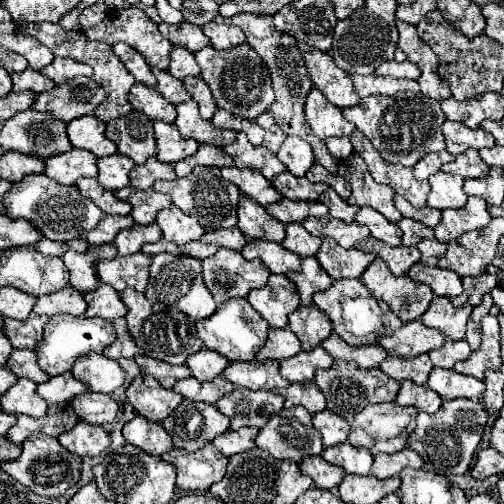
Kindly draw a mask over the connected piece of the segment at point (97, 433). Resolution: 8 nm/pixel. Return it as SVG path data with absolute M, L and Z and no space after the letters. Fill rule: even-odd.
M80 421L72 431L62 433L58 441L70 453L80 457L96 457L110 445L110 437L100 425L90 425L84 421Z

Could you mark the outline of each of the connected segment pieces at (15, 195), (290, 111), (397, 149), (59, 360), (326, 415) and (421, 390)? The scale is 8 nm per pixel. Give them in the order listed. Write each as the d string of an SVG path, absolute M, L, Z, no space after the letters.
M44 173L26 175L20 183L14 183L12 189L4 197L6 213L12 219L30 221L44 237L54 241L70 241L78 239L82 233L94 229L104 213L86 197L78 193L76 185L60 185L58 181L48 179Z
M240 13L240 15L236 15L236 25L244 31L248 45L254 51L258 51L258 55L268 65L268 71L270 71L270 77L272 77L272 89L274 89L274 95L276 95L276 101L272 103L270 111L274 113L274 117L276 117L278 125L282 127L282 131L286 135L296 135L296 137L306 139L310 143L314 155L316 155L316 161L322 167L326 167L330 173L336 173L338 171L338 159L328 153L324 141L320 141L318 137L314 137L314 133L310 131L310 125L308 125L308 121L304 117L304 103L306 103L306 97L308 97L308 93L310 93L310 89L314 85L312 85L312 79L310 79L308 71L306 71L306 61L302 57L302 51L298 47L296 37L292 37L290 33L278 31L274 27L270 15Z
M396 93L392 97L374 95L360 99L358 105L342 109L344 117L356 125L378 149L378 153L388 163L400 163L404 167L414 167L426 153L444 149L442 123L446 121L436 99L426 97L424 93Z
M54 315L44 325L42 341L36 347L38 353L38 365L50 375L62 375L72 369L72 365L88 355L88 353L102 353L106 347L110 347L116 341L114 325L106 319L90 319L90 317L72 317L72 315Z
M320 411L318 415L314 415L314 427L322 433L322 441L324 447L334 447L346 441L348 437L348 421L332 411Z
M406 379L406 381L402 381L396 403L402 405L402 407L410 405L410 407L416 407L418 411L436 413L440 409L440 405L442 405L442 397L436 391L432 391L430 387L416 385L414 381Z

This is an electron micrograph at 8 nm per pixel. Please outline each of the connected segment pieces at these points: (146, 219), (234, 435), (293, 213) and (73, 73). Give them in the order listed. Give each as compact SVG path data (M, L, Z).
M124 187L124 189L118 189L114 191L114 195L122 201L128 201L132 205L132 217L138 225L148 225L148 223L154 223L156 221L156 213L160 209L166 209L172 205L172 199L166 195L166 193L158 193L154 189L146 189L146 191L140 191L140 189L134 189L134 187Z
M242 427L238 431L226 431L218 435L212 443L216 449L220 449L220 453L224 453L226 457L232 457L236 453L252 449L256 435L258 435L256 427Z
M282 199L278 203L272 203L266 207L266 211L276 217L282 223L302 223L306 217L326 217L328 209L320 201L294 201L294 199Z
M56 57L50 65L42 67L40 73L46 75L46 77L50 77L56 85L62 85L62 83L66 83L68 79L78 77L78 75L90 77L90 75L92 75L92 69L90 69L90 65L86 65L86 63L78 63L78 61L74 61L74 59Z

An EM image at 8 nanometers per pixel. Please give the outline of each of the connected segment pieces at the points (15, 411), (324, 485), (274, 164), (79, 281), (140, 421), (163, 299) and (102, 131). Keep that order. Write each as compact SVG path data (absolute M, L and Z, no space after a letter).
M20 379L12 389L8 389L2 395L2 411L12 415L30 415L34 419L40 419L46 415L48 403L38 397L36 383L30 379Z
M320 455L304 457L300 461L300 469L308 477L312 477L316 487L320 487L320 489L336 489L340 485L340 481L344 479L344 475L346 475L344 469L338 469L338 465L330 465Z
M238 133L238 141L224 145L222 151L234 159L234 165L238 169L254 169L266 179L274 179L276 175L286 171L286 165L272 151L268 151L264 145L254 147L244 133Z
M106 243L98 247L90 247L86 253L76 253L68 251L64 255L64 265L70 271L70 285L82 293L94 291L98 285L98 275L96 275L96 261L100 259L114 259L116 245Z
M136 415L132 421L128 421L122 429L124 439L136 447L140 447L142 451L150 453L150 455L164 455L168 451L174 449L170 435L164 431L162 423L152 423L142 415Z
M162 253L154 257L152 267L150 267L150 281L144 293L150 301L164 303L172 309L180 309L186 313L192 321L196 319L206 319L216 311L216 303L212 299L212 293L206 289L204 279L202 279L202 261L186 255L172 255L172 253Z
M86 115L86 117L78 117L78 121L70 121L68 139L72 147L88 149L96 157L108 157L116 153L114 141L106 137L106 125L94 115Z

